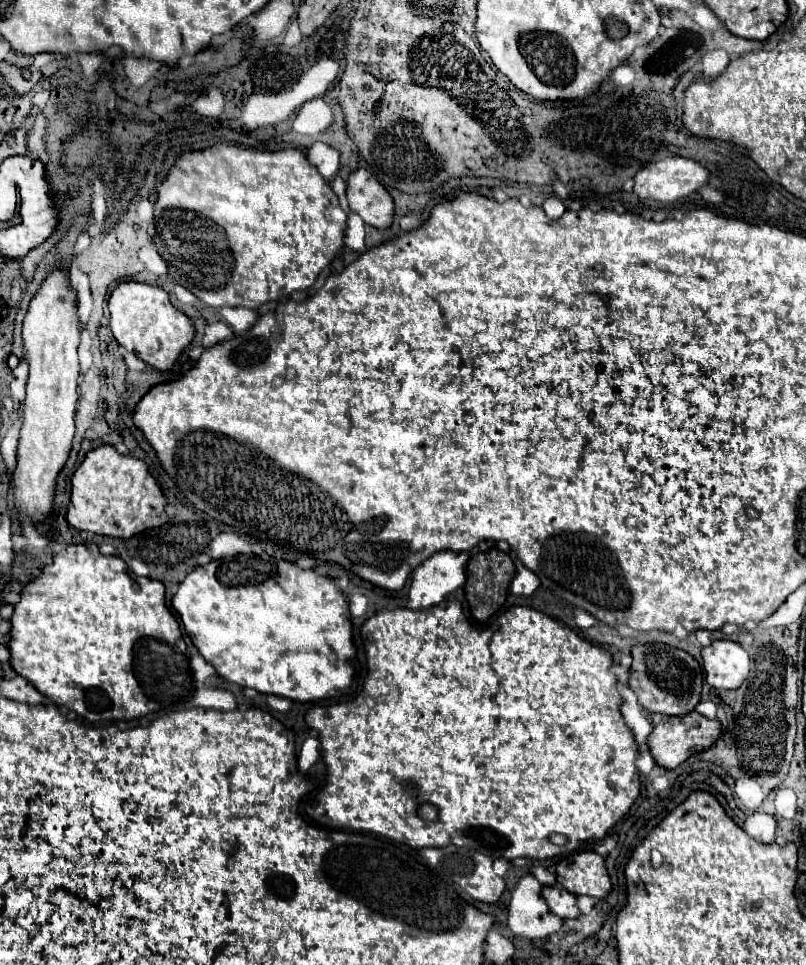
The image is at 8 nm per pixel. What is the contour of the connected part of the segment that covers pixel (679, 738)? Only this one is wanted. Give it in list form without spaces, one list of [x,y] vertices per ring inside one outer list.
[[[689,712],[685,716],[663,716],[661,722],[653,728],[653,734],[649,736],[649,748],[653,752],[653,758],[663,768],[677,768],[683,764],[689,756],[709,750],[715,740],[721,736],[721,724],[717,720],[705,718],[699,712]]]

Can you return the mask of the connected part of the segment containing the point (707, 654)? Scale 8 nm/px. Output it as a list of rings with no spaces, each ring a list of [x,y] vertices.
[[[715,640],[703,648],[705,678],[713,688],[735,690],[749,676],[749,654],[731,640]]]

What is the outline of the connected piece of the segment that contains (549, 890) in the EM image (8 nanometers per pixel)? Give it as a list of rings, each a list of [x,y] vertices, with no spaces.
[[[545,886],[543,898],[549,904],[549,910],[561,918],[577,918],[581,912],[577,908],[577,896],[569,890],[563,890],[563,886]]]

